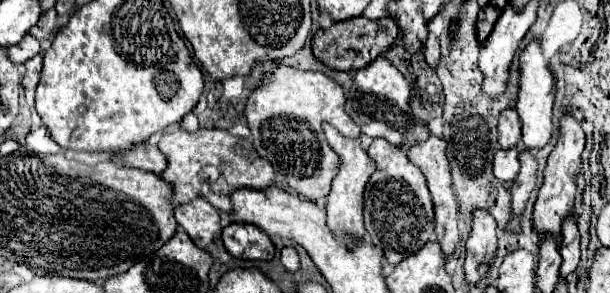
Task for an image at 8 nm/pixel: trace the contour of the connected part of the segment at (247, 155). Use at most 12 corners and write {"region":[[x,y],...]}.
{"region":[[222,129],[164,133],[174,205],[268,189],[274,167]]}

